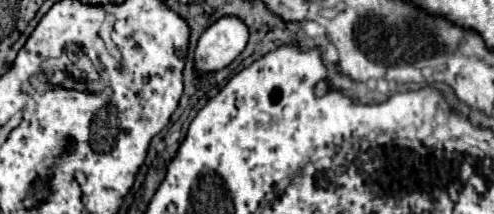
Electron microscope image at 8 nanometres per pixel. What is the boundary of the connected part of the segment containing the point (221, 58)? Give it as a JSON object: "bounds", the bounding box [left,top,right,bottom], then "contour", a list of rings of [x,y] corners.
{"bounds":[193,16,249,76],"contour":[[[223,16],[211,24],[199,38],[193,58],[193,68],[199,76],[223,70],[245,48],[249,32],[245,24],[233,16]]]}

